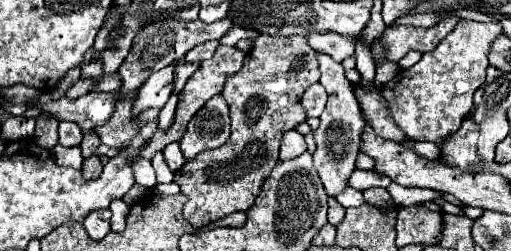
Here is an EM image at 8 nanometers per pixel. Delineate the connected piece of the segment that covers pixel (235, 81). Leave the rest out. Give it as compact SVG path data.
M261 34L253 42L253 48L245 56L241 72L229 78L229 82L225 84L225 90L221 92L231 110L229 140L221 148L207 150L205 154L199 154L193 162L185 162L183 168L175 172L175 182L179 184L181 194L189 198L189 202L183 208L183 216L195 230L227 214L247 212L253 206L263 186L263 180L269 176L273 166L279 162L279 144L281 144L283 132L297 128L301 122L307 120L299 100L301 100L301 94L315 82L319 82L319 62L315 58L315 52L309 50L305 36L265 36Z

